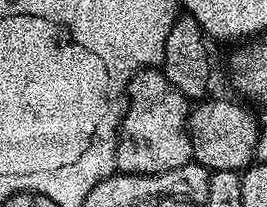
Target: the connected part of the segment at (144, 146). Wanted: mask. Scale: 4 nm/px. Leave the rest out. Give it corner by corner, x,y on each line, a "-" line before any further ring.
148,67
139,70
131,79
131,86
127,89
128,102
127,102
127,114
123,117
123,123
121,126
121,132
119,135
119,142
115,148
115,168
120,173
140,173
141,175
153,175
154,173
164,173
165,171
173,171
173,167
181,167
186,161
192,160
191,155
191,136
187,134
187,119
189,116
189,101
186,97
183,97
181,91
177,89
169,81
159,67

